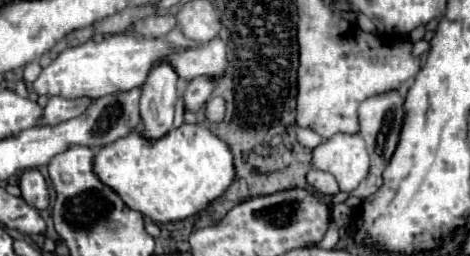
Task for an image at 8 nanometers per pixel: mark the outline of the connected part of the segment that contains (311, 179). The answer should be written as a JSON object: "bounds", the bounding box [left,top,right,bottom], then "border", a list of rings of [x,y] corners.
{"bounds":[307,169,339,197],"border":[[[311,169],[307,173],[307,183],[313,187],[315,193],[325,195],[325,197],[333,197],[339,193],[339,185],[335,181],[335,177],[327,171],[319,171],[319,169]]]}

